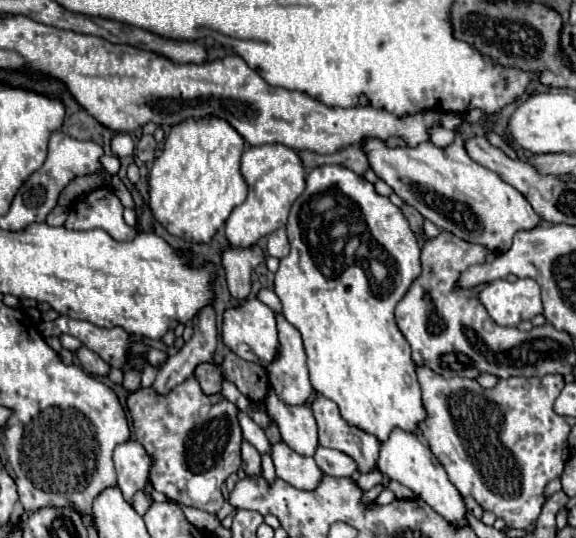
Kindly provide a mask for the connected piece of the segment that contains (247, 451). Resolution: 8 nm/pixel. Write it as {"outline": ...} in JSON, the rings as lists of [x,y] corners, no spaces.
{"outline":[[[246,440],[242,442],[242,468],[250,476],[260,476],[260,472],[262,472],[260,452],[250,442],[246,442]]]}

